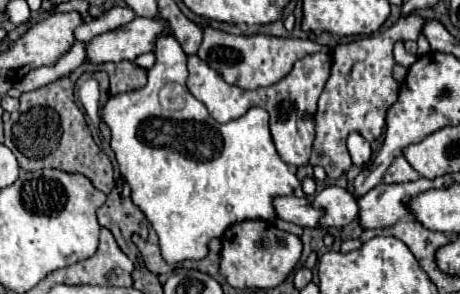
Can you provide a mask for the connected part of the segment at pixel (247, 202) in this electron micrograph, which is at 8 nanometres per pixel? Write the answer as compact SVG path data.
M161 35L157 39L155 55L157 61L149 69L147 85L143 89L111 97L99 119L103 119L111 129L111 149L117 155L119 171L131 187L133 203L145 213L147 221L157 231L163 259L167 263L181 263L185 259L203 259L209 253L209 241L221 237L233 223L245 219L263 219L273 223L277 219L273 199L291 195L301 185L301 181L277 155L269 133L269 115L265 109L251 107L235 121L217 123L207 113L207 107L189 95L187 105L181 111L165 111L159 105L157 93L169 81L185 85L187 55L173 35Z

